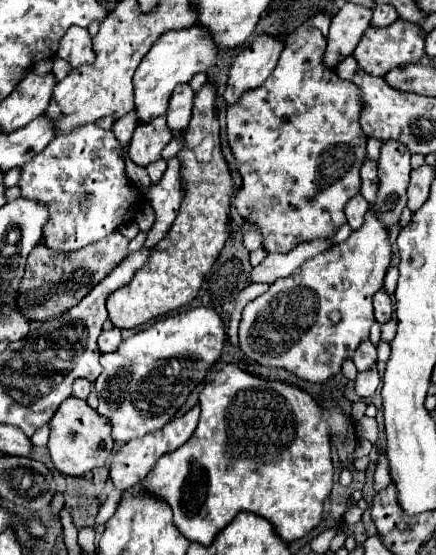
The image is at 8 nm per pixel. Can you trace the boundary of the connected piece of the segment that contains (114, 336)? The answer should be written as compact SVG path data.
M111 328L111 330L103 330L99 336L99 350L101 352L111 352L117 350L121 344L121 330L119 328Z

